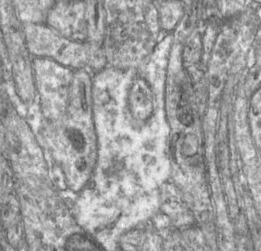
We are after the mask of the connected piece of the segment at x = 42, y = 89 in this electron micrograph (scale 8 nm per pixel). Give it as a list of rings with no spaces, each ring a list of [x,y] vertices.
[[[45,57],[33,58],[33,70],[44,118],[55,120],[62,117],[67,109],[74,70]]]

